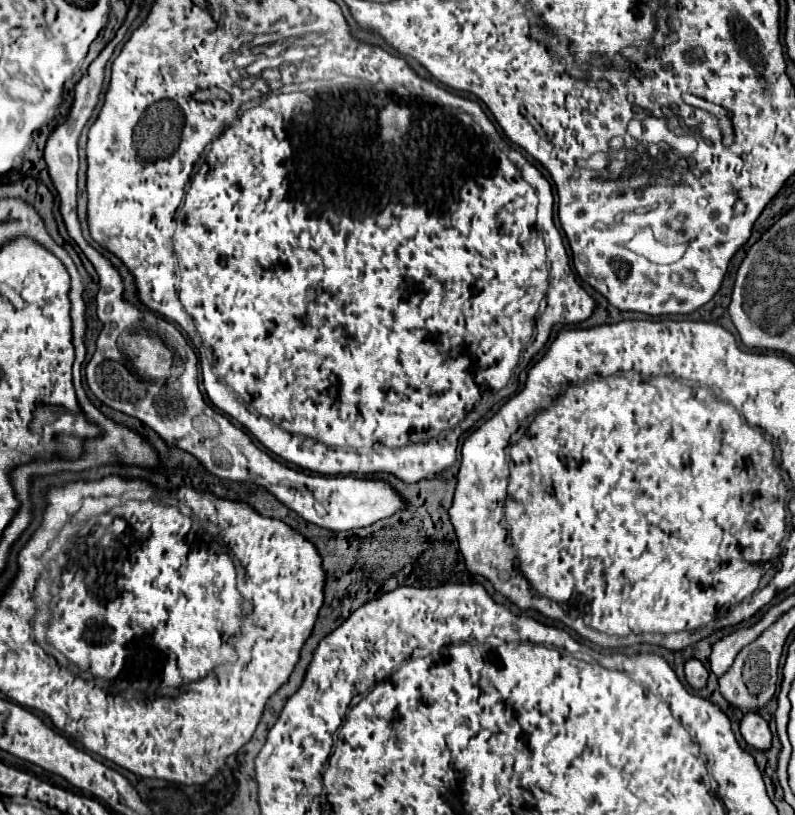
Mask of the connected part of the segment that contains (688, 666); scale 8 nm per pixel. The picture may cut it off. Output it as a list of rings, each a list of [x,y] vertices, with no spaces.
[[[689,659],[685,663],[685,679],[693,689],[703,689],[707,685],[707,677],[709,677],[709,673],[701,661]]]

